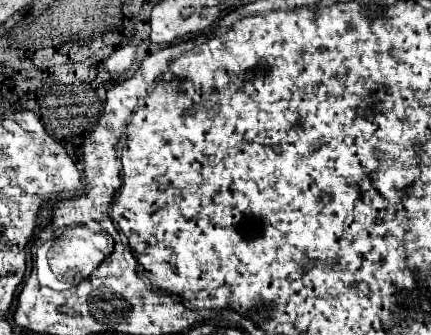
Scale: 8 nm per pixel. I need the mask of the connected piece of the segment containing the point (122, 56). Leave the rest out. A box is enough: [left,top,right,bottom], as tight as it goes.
[105,45,135,75]

